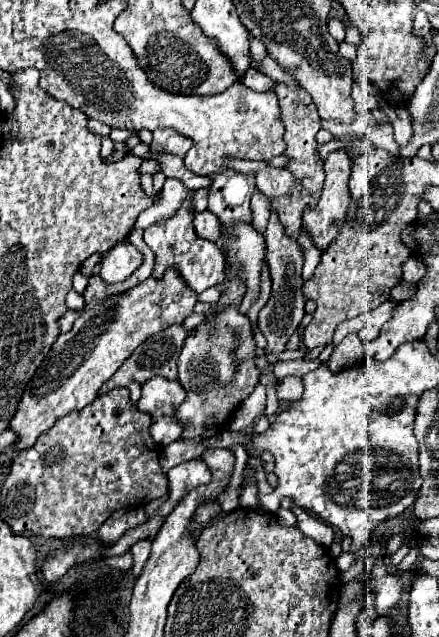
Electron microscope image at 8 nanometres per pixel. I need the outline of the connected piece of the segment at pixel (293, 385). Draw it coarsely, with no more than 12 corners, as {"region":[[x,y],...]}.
{"region":[[282,378],[278,392],[284,402],[294,402],[302,394],[302,378]]}

